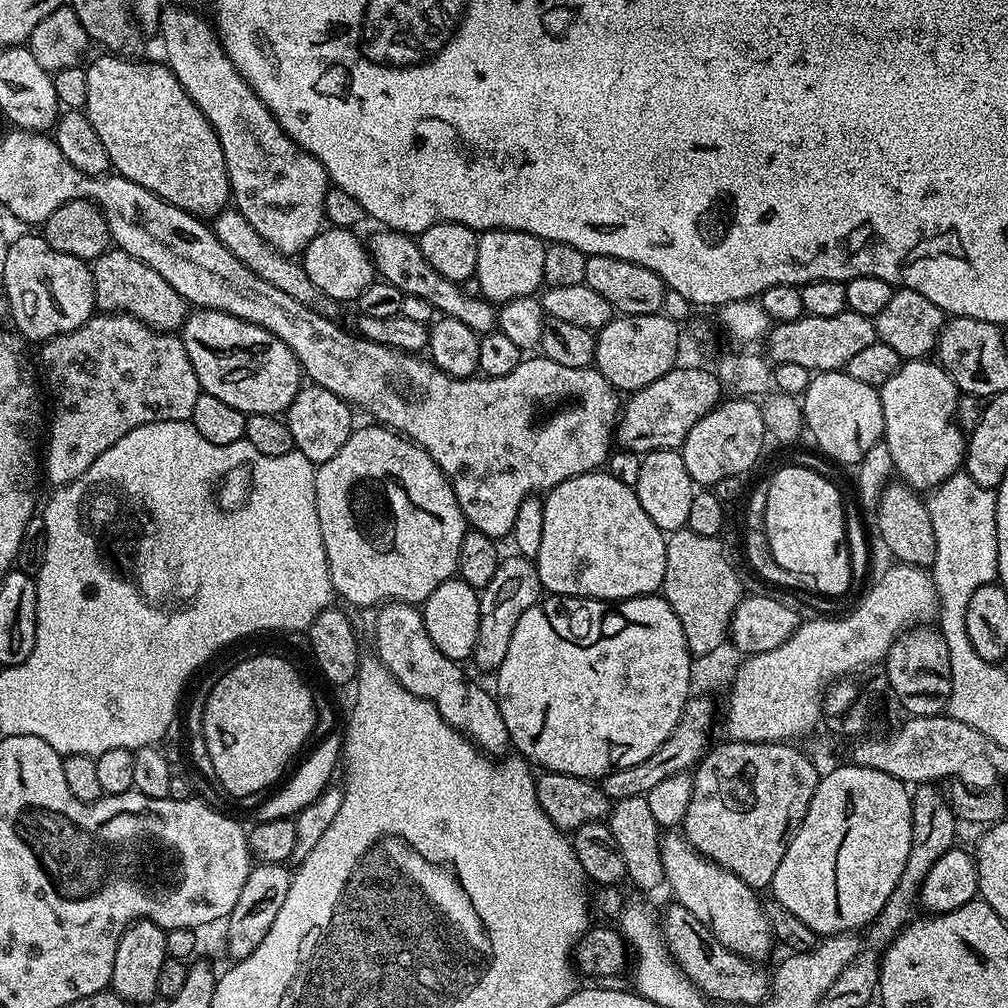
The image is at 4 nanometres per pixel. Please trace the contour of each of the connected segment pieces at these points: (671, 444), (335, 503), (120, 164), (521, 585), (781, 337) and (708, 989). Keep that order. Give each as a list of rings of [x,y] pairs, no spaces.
[[[703,366],[698,369],[671,368],[669,372],[662,374],[662,378],[650,382],[650,386],[642,386],[623,401],[616,421],[615,447],[626,452],[641,454],[654,450],[670,450],[671,448],[678,450],[684,445],[686,434],[690,434],[690,426],[694,426],[694,422],[698,422],[698,418],[710,414],[710,410],[714,410],[717,404],[721,403],[720,392],[722,393],[722,385],[718,376],[715,371],[709,370],[707,367]]]
[[[371,426],[372,428],[357,427],[346,438],[346,446],[330,458],[330,462],[319,465],[316,470],[316,505],[318,506],[318,526],[322,526],[322,542],[326,546],[326,562],[330,570],[330,582],[332,591],[337,597],[345,600],[345,605],[353,604],[356,608],[375,609],[377,606],[389,602],[398,604],[423,605],[424,601],[442,586],[442,582],[453,579],[457,575],[458,550],[462,550],[462,538],[470,530],[470,525],[464,519],[462,506],[458,504],[458,498],[452,489],[452,483],[448,476],[442,474],[442,470],[430,458],[430,454],[421,448],[414,440],[407,436],[401,436],[399,432],[393,432],[387,426]]]
[[[100,54],[86,68],[86,106],[83,111],[90,118],[102,146],[106,146],[108,163],[130,182],[138,182],[158,198],[186,210],[191,216],[215,218],[224,211],[230,200],[230,185],[226,158],[218,142],[218,134],[210,126],[206,114],[194,106],[190,94],[182,90],[178,78],[167,63],[139,64],[139,59],[115,54]]]
[[[525,556],[507,558],[500,562],[498,570],[494,570],[494,578],[479,589],[480,621],[478,622],[478,638],[476,648],[470,657],[482,671],[495,673],[502,666],[502,658],[506,658],[506,649],[510,647],[510,637],[514,634],[514,626],[518,626],[518,618],[530,610],[537,600],[541,599],[540,575],[535,563]]]
[[[847,310],[842,314],[833,314],[830,318],[805,314],[794,322],[776,324],[766,336],[767,342],[769,352],[767,355],[776,364],[795,362],[798,366],[806,366],[806,370],[810,370],[813,374],[838,372],[847,369],[854,354],[858,354],[865,346],[877,343],[876,322],[871,316]]]
[[[675,902],[669,903],[669,905],[668,913],[665,916],[663,913],[662,916],[664,943],[668,945],[670,954],[675,958],[676,964],[688,975],[688,980],[694,982],[709,1001],[721,1000],[724,1004],[763,1005],[770,995],[769,973],[767,971],[764,973],[760,969],[763,967],[757,966],[753,961],[734,954],[734,950],[722,946],[722,942],[718,942],[718,938],[714,938],[712,931],[706,926],[702,926],[702,922],[698,922],[698,918],[694,918],[694,914],[690,914],[690,910],[686,910]]]

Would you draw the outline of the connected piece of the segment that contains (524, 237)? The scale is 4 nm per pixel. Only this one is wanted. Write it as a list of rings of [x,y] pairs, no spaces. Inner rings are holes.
[[[491,228],[488,232],[479,233],[479,237],[475,275],[481,286],[481,297],[499,306],[510,303],[514,298],[536,296],[541,291],[544,284],[542,265],[546,263],[545,241],[534,234],[505,228]]]

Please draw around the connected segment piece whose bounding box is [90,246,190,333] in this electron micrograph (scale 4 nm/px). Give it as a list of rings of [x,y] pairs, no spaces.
[[[115,246],[91,261],[90,267],[96,307],[101,313],[133,316],[159,332],[175,333],[183,329],[184,317],[190,311],[189,305],[178,294],[178,290],[174,290],[174,286],[170,286],[170,282],[158,274],[158,270],[150,270],[146,262]]]

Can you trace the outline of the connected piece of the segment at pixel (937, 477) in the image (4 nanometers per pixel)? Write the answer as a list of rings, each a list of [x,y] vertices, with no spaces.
[[[928,358],[904,360],[900,369],[890,378],[886,378],[884,384],[879,385],[878,391],[884,415],[883,442],[889,447],[895,475],[903,483],[917,490],[931,490],[937,488],[943,480],[950,478],[955,472],[961,471],[966,436],[954,419],[958,389],[945,368],[941,368],[939,363]]]

